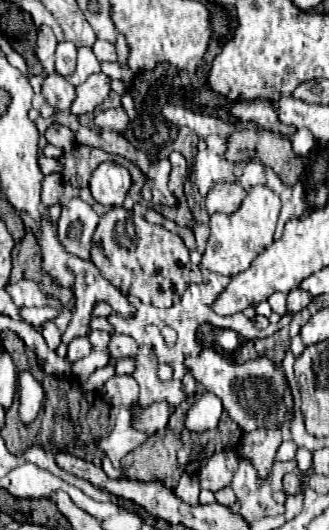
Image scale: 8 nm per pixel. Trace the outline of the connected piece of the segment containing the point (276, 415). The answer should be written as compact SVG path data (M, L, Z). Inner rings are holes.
M205 348L197 356L185 356L183 362L199 386L221 398L223 408L231 414L231 420L235 420L243 428L243 432L251 432L259 426L275 428L291 418L291 390L287 386L287 380L269 358L261 356L245 364L233 364L231 358Z

